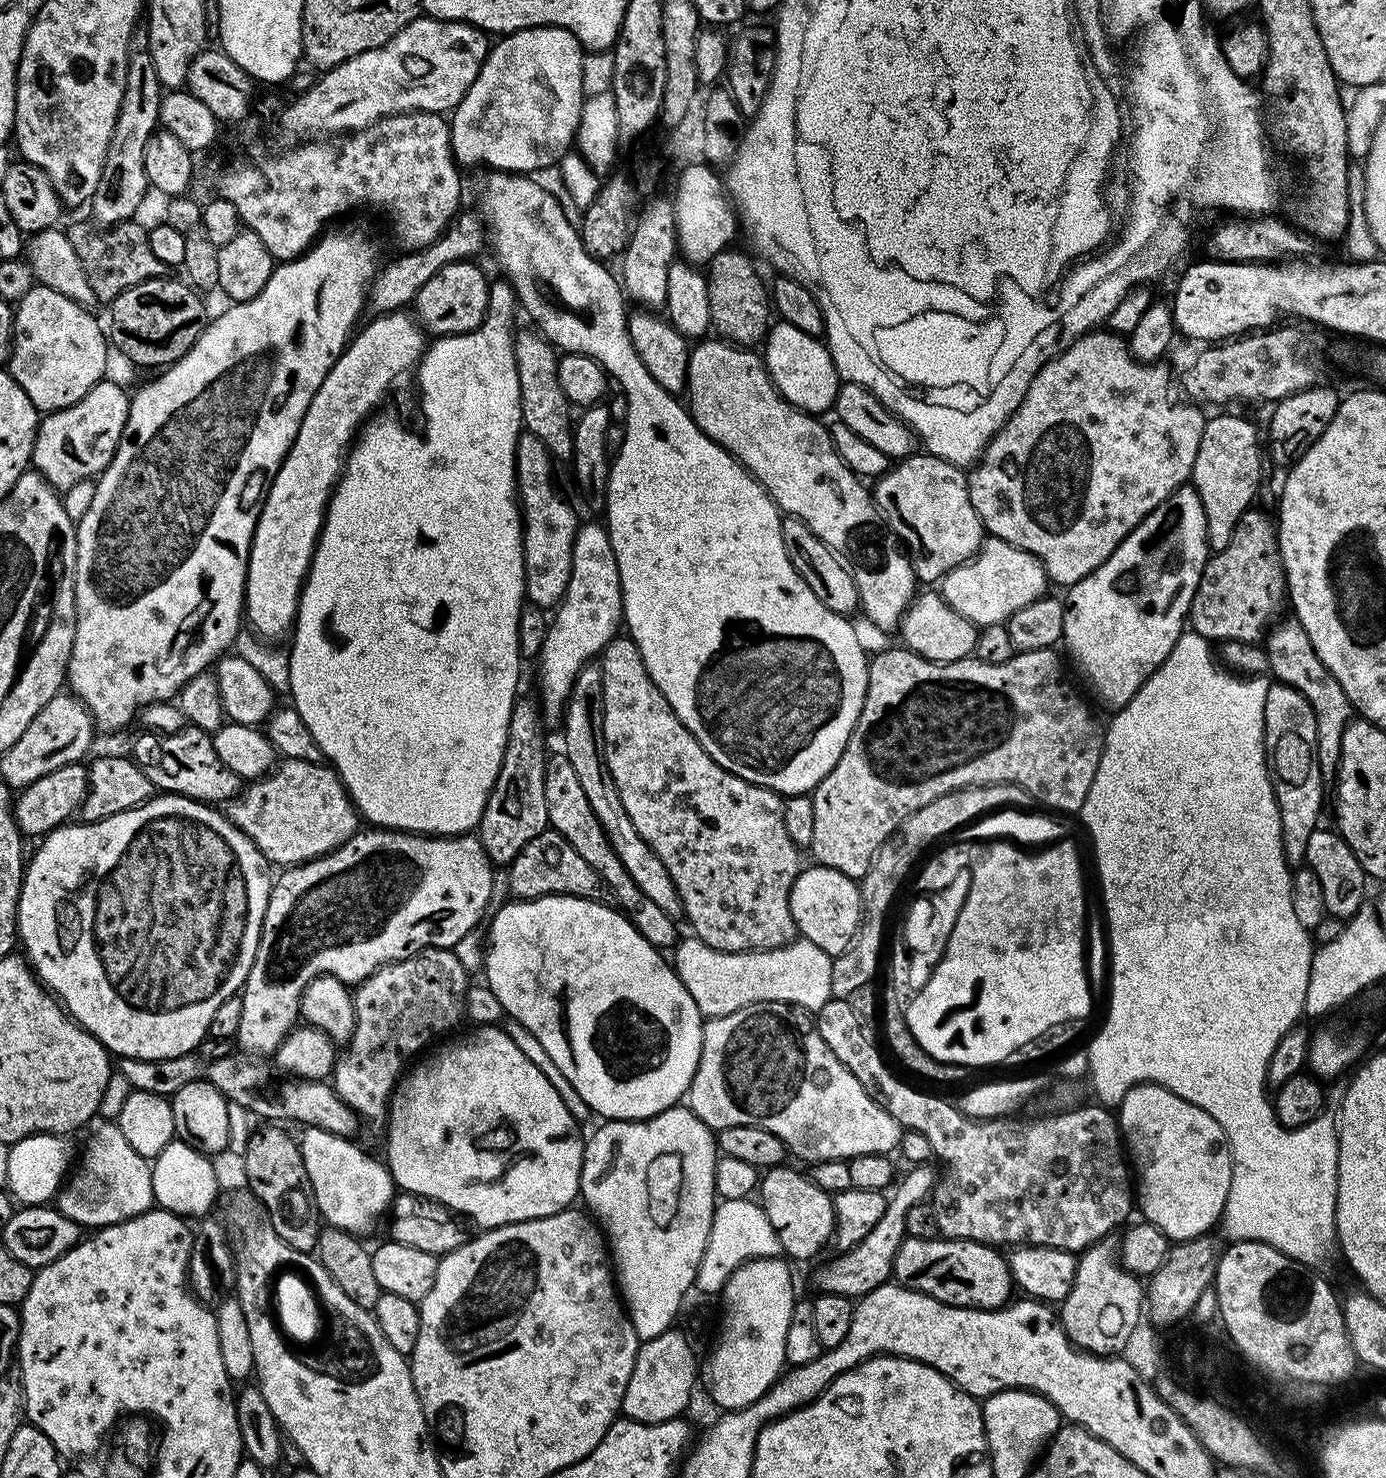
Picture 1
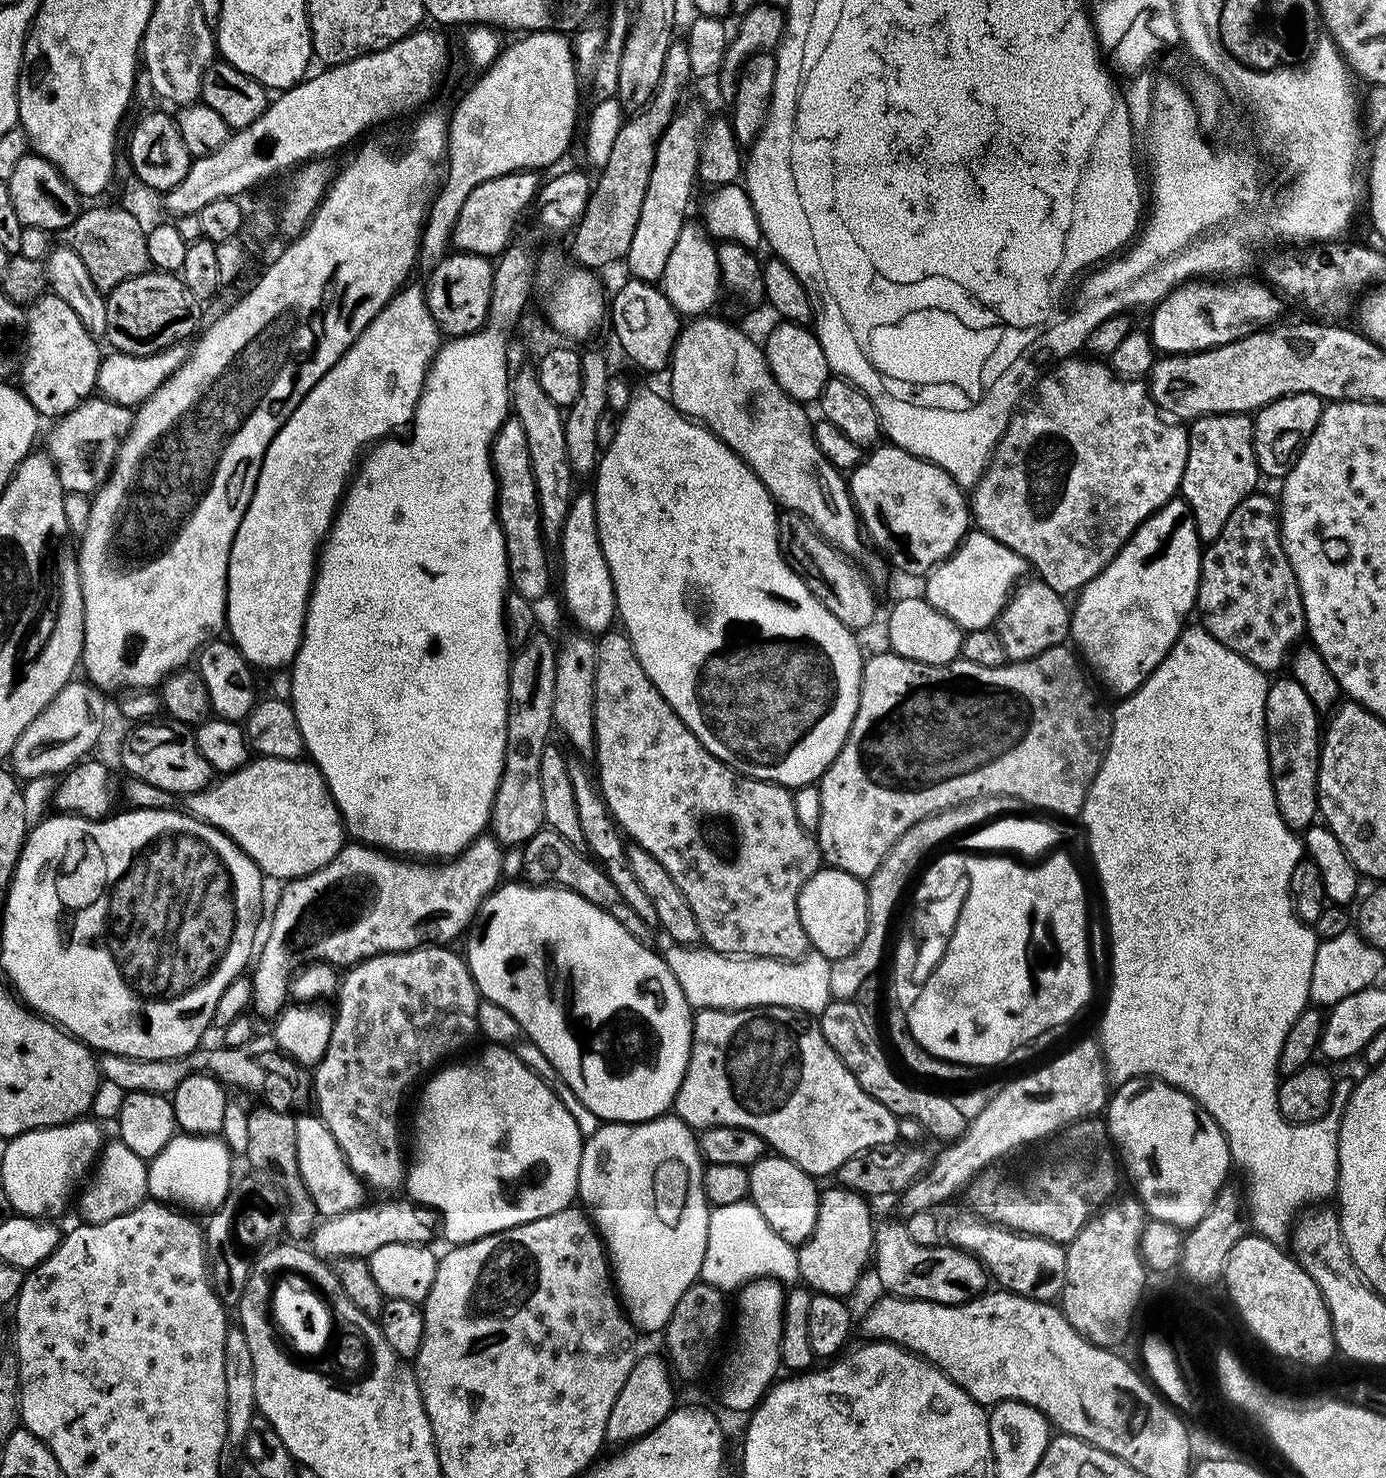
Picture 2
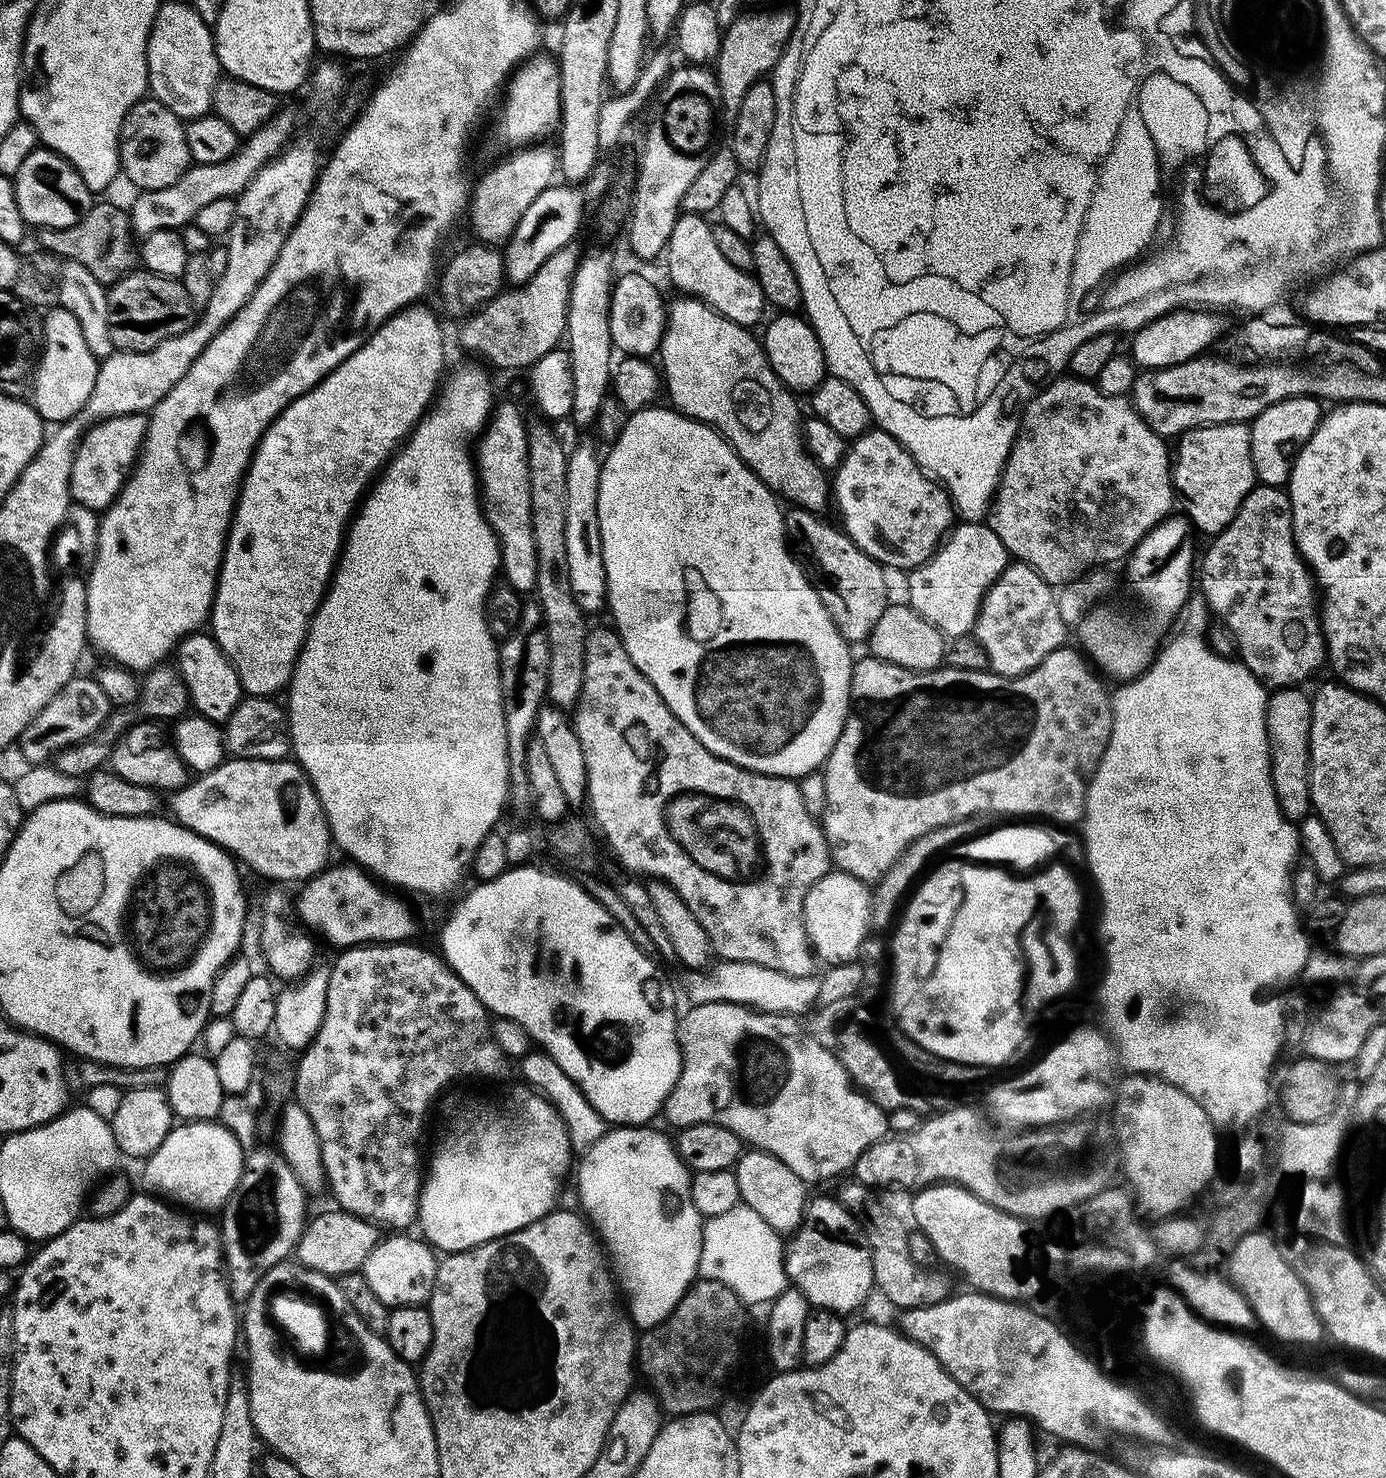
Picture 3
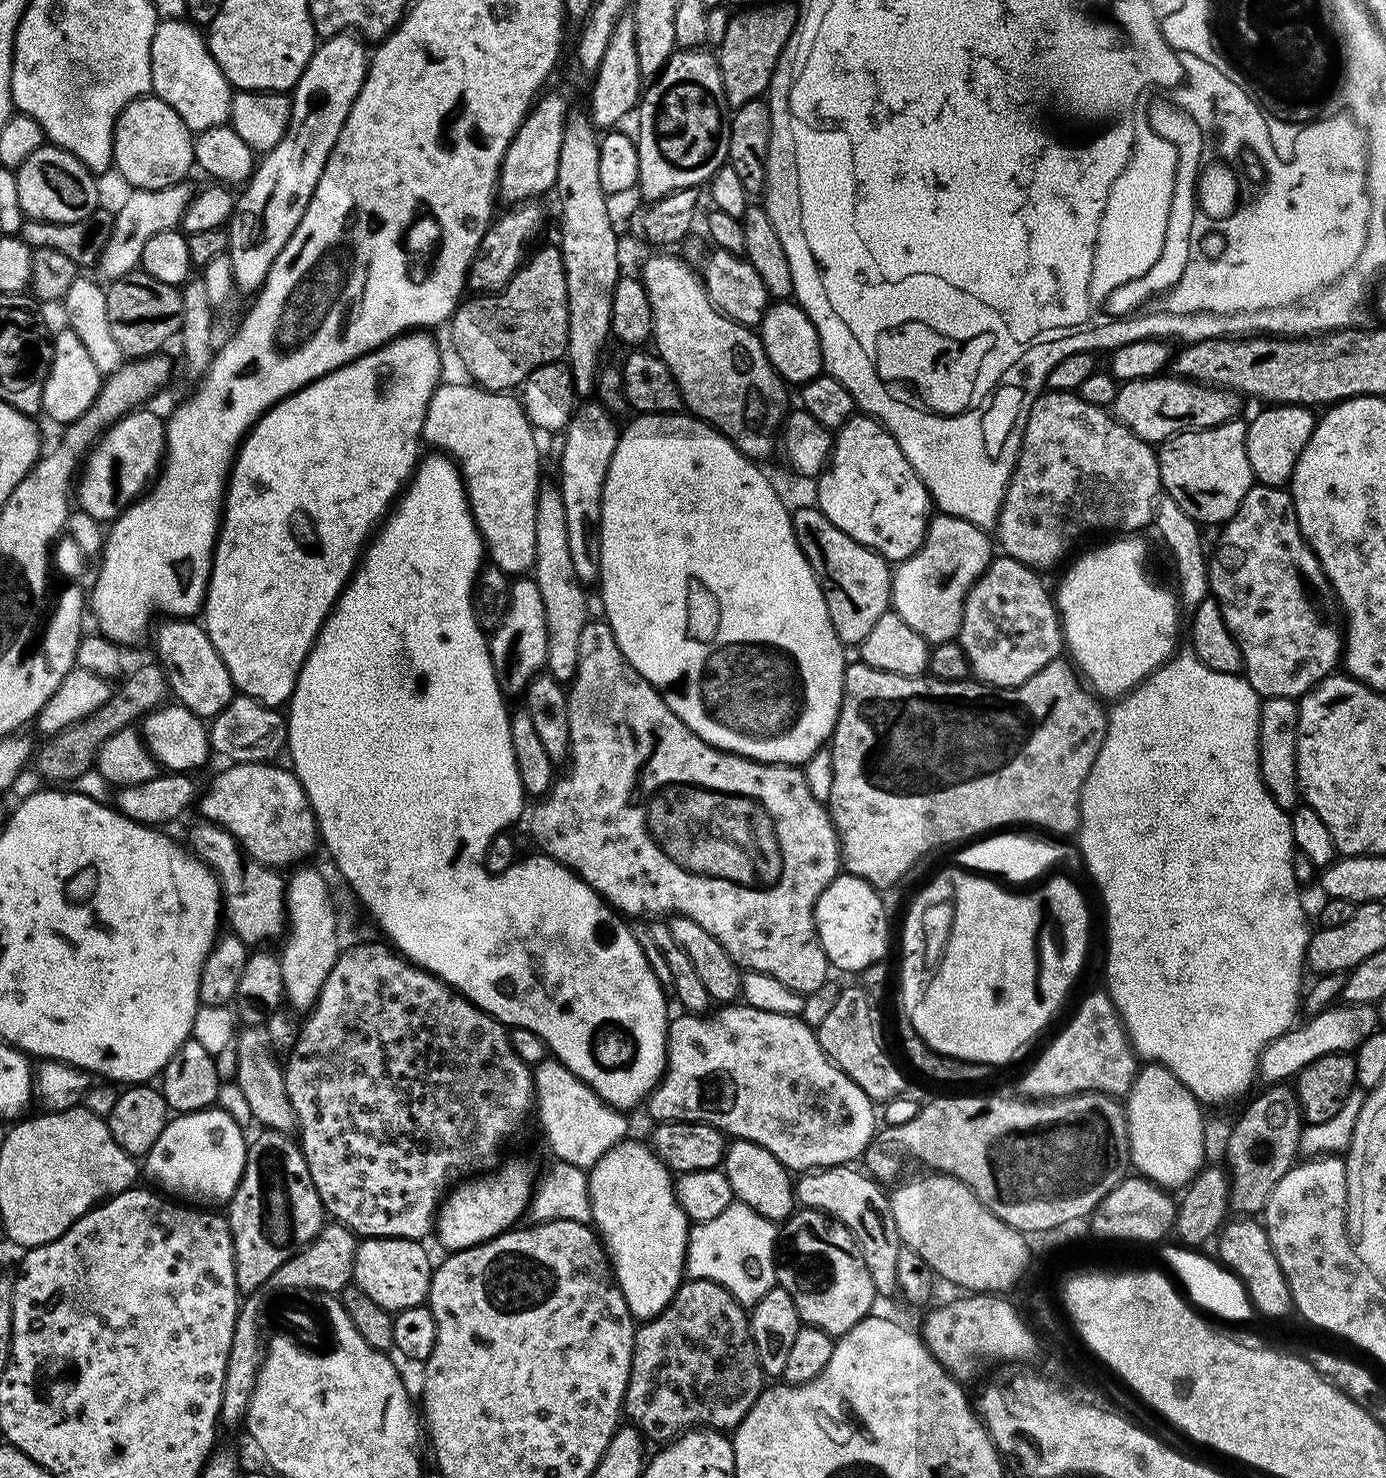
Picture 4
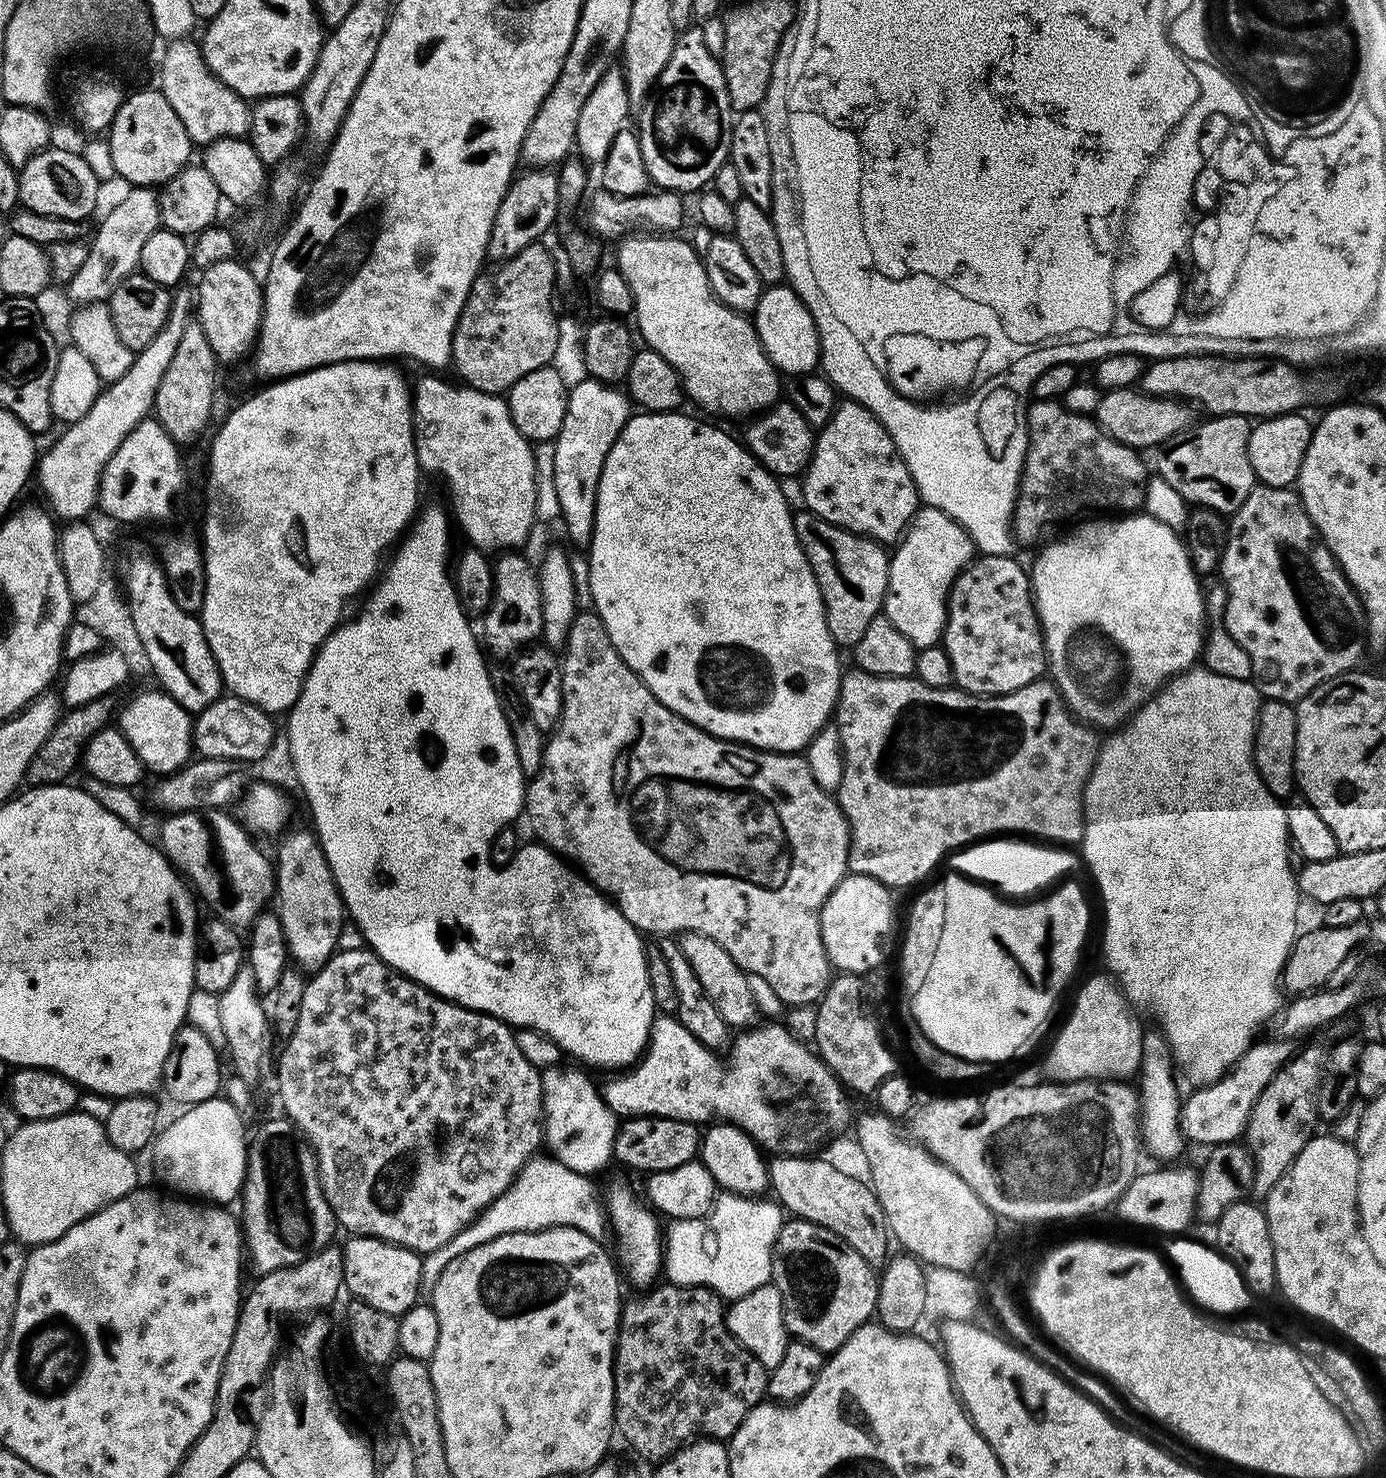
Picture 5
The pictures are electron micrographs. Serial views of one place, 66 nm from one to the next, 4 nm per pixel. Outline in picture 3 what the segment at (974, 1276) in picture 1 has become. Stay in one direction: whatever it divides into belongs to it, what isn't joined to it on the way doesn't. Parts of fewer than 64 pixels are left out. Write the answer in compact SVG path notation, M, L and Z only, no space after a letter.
M855 1182L842 1185L840 1192L838 1191L840 1203L862 1217L864 1239L872 1255L872 1279L878 1292L881 1292L896 1310L921 1308L947 1300L953 1291L952 1284L948 1281L949 1273L921 1270L917 1267L907 1252L909 1229L904 1229L904 1224L898 1217L891 1216L878 1201L868 1200L868 1196L869 1189Z

